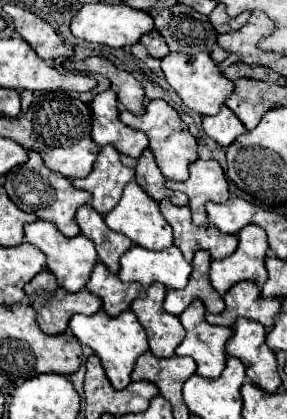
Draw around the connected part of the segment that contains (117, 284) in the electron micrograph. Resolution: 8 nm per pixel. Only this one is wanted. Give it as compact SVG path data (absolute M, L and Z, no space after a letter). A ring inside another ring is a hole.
M97 262L97 266L93 268L93 274L91 274L89 282L87 282L87 290L101 298L103 310L109 316L117 316L117 314L125 312L135 298L145 296L145 288L141 284L121 282L101 262Z

